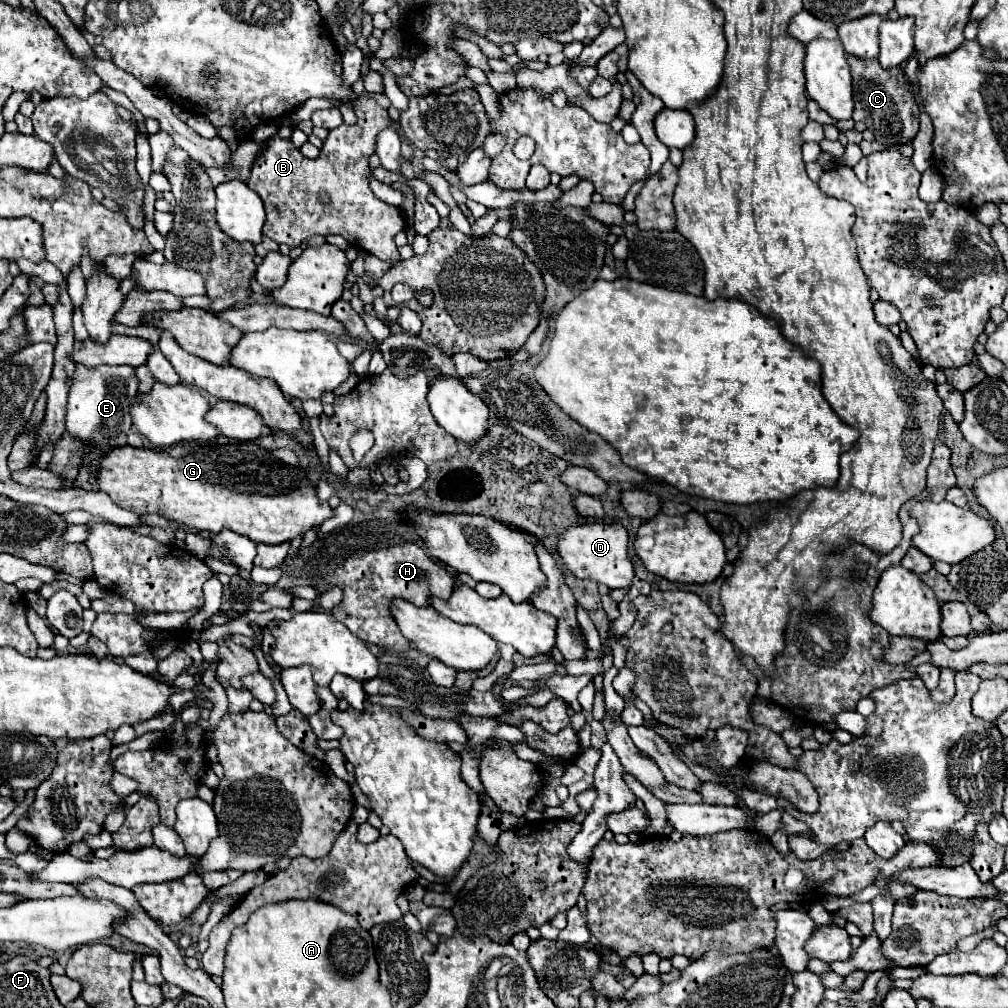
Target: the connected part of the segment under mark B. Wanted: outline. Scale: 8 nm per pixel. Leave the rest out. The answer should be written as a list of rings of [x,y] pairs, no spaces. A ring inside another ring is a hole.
[[[359,96],[355,100],[355,114],[357,114],[355,124],[351,124],[351,126],[341,124],[341,126],[329,130],[329,136],[321,148],[321,154],[315,160],[307,160],[291,144],[291,140],[283,140],[279,136],[269,138],[265,142],[261,154],[257,154],[257,158],[251,166],[251,176],[249,176],[247,186],[253,188],[253,192],[257,192],[265,204],[267,220],[263,226],[263,234],[267,238],[295,248],[313,234],[323,234],[323,236],[341,234],[347,242],[351,242],[351,246],[363,248],[369,254],[377,256],[379,260],[385,260],[385,262],[391,262],[391,266],[397,266],[401,256],[397,252],[393,236],[403,230],[403,214],[399,208],[389,206],[389,204],[381,202],[379,198],[375,198],[375,194],[369,188],[369,176],[372,176],[369,157],[375,152],[375,136],[379,134],[379,130],[383,130],[383,126],[389,126],[391,118],[389,118],[387,110],[381,108],[377,104],[377,100],[373,100],[371,96]],[[321,194],[329,196],[327,204],[321,202]]]

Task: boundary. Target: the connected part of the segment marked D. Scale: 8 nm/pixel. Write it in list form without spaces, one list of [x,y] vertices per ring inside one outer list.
[[[579,524],[567,530],[557,544],[557,552],[563,558],[569,572],[581,580],[589,578],[607,588],[629,588],[635,578],[635,566],[627,552],[627,530],[621,524]]]

